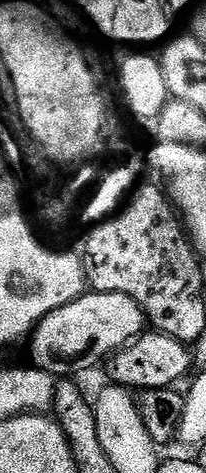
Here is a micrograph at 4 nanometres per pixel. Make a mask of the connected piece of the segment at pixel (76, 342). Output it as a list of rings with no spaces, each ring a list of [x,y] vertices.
[[[86,291],[84,296],[71,301],[67,306],[55,310],[51,314],[42,317],[41,323],[33,331],[28,341],[29,352],[33,355],[32,367],[42,368],[44,372],[50,372],[54,378],[77,378],[80,372],[89,372],[96,364],[104,365],[113,353],[120,348],[126,348],[132,344],[138,336],[146,331],[147,321],[139,302],[127,294],[118,292]]]

